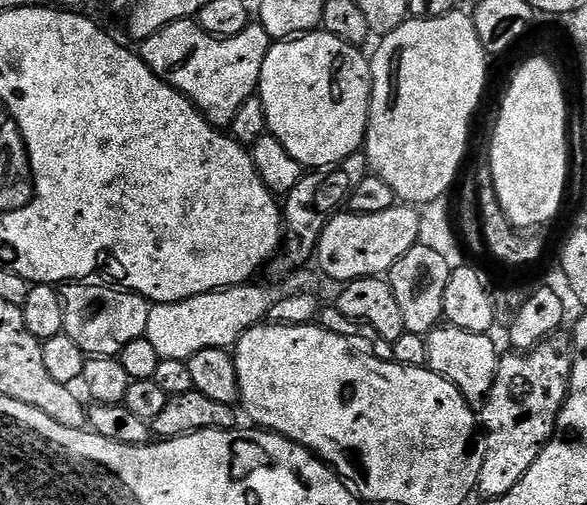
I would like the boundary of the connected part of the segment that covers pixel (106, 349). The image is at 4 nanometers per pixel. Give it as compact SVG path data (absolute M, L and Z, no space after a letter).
M75 281L72 283L65 284L61 288L60 294L62 297L62 308L64 309L64 325L62 330L65 335L72 337L72 341L76 341L76 345L80 345L82 352L88 357L116 357L124 349L124 345L128 345L128 341L136 341L137 339L143 338L148 329L148 313L151 309L151 302L145 299L143 295L138 295L134 291L128 291L125 289L119 289L114 285L106 285L110 287L93 287L93 282L90 281Z

